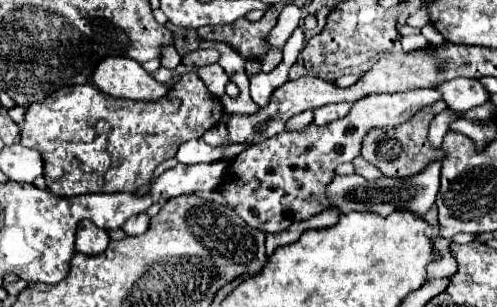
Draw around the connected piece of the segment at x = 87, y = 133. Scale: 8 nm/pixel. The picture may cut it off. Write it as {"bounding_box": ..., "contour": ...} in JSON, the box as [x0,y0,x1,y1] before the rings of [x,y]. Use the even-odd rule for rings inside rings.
{"bounding_box":[20,72,224,196],"contour":[[[194,72],[184,74],[176,84],[172,84],[168,94],[158,102],[110,98],[94,84],[64,86],[62,90],[52,92],[46,100],[28,106],[20,144],[42,154],[44,178],[54,196],[76,196],[88,192],[136,192],[152,178],[158,164],[176,154],[182,142],[202,136],[208,128],[222,120],[222,114],[224,108],[220,98],[216,98]]]}

